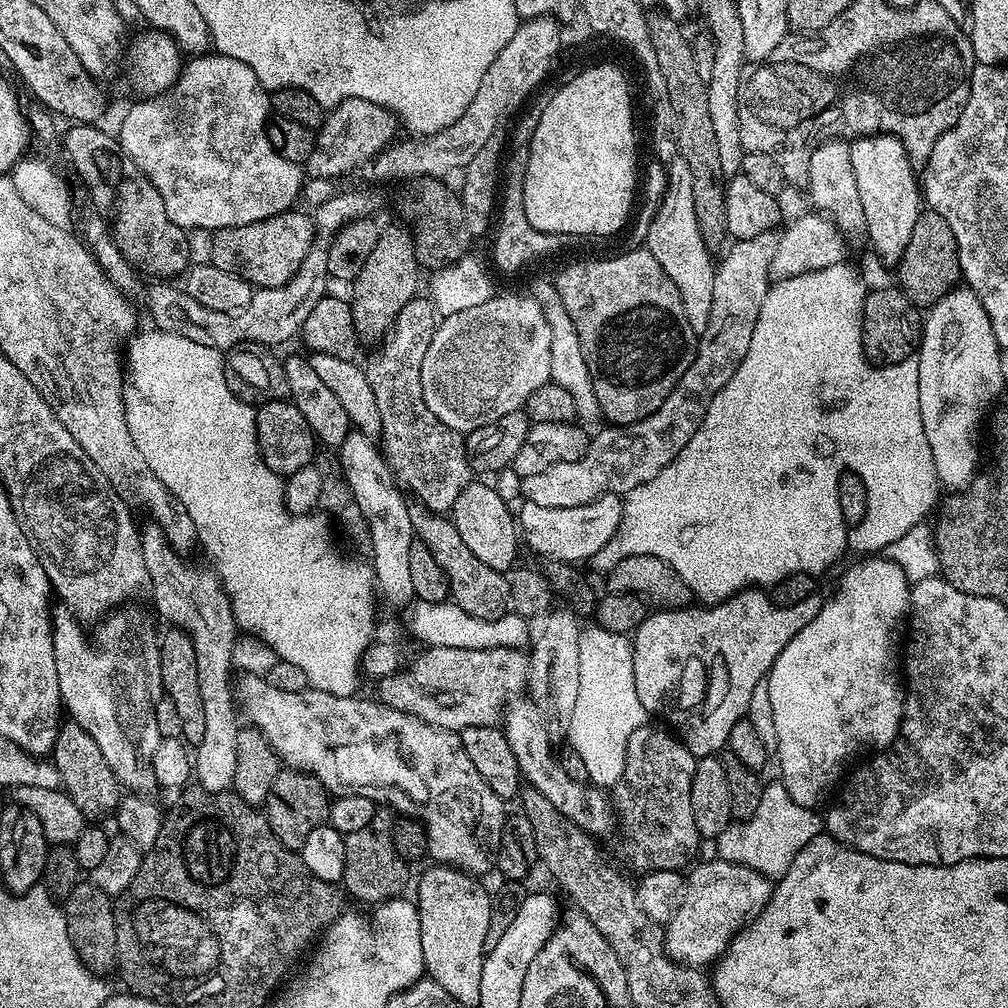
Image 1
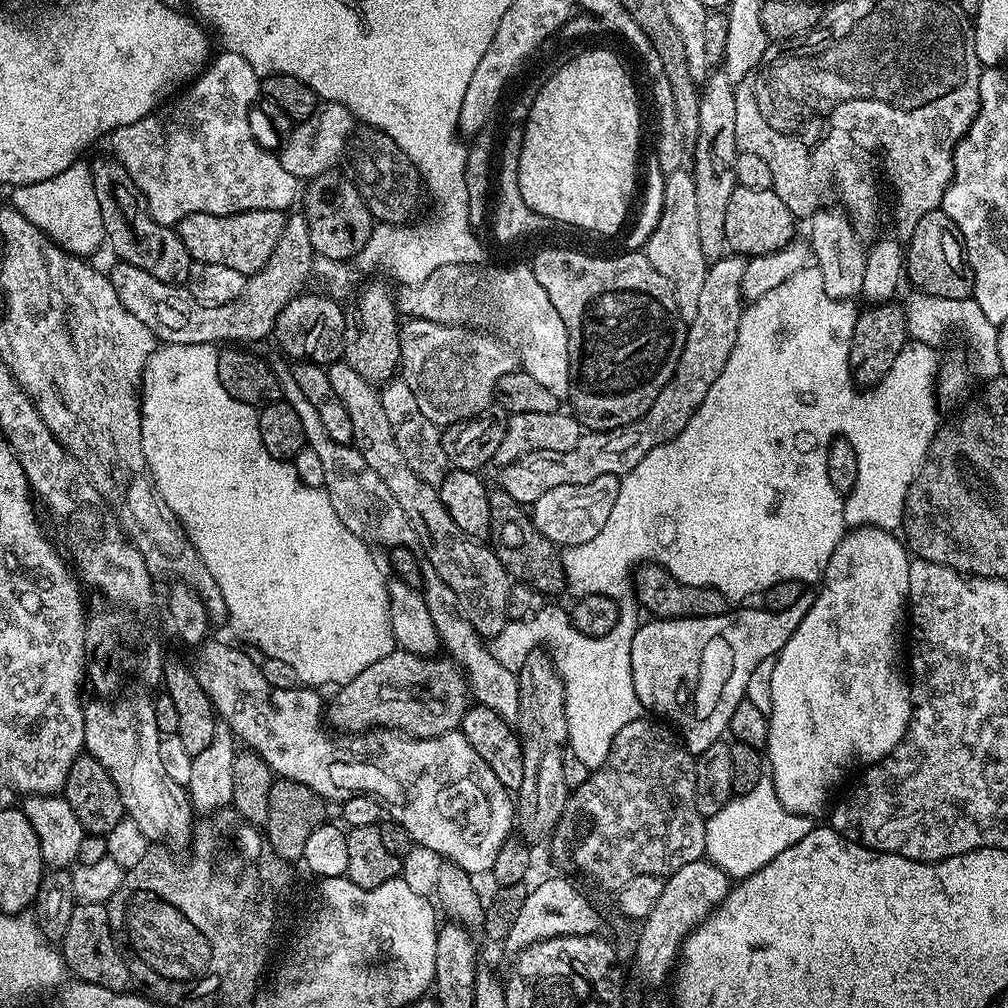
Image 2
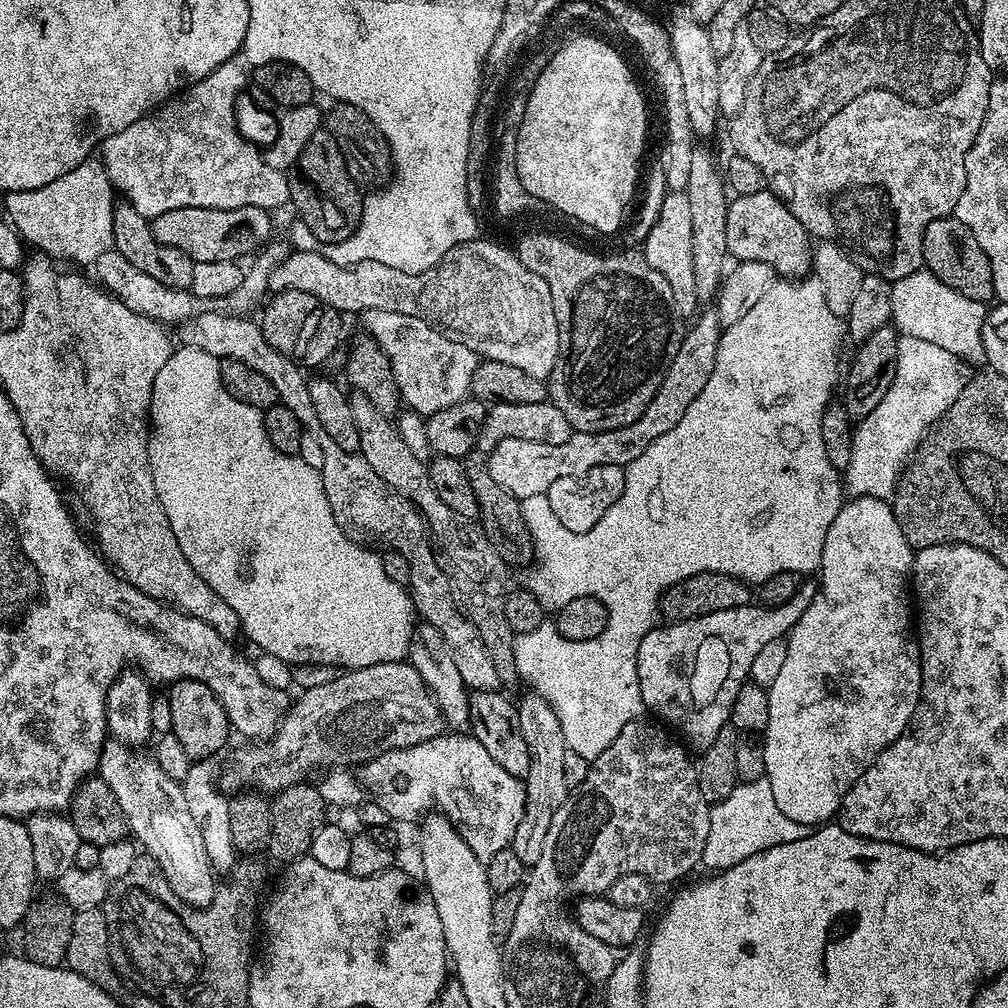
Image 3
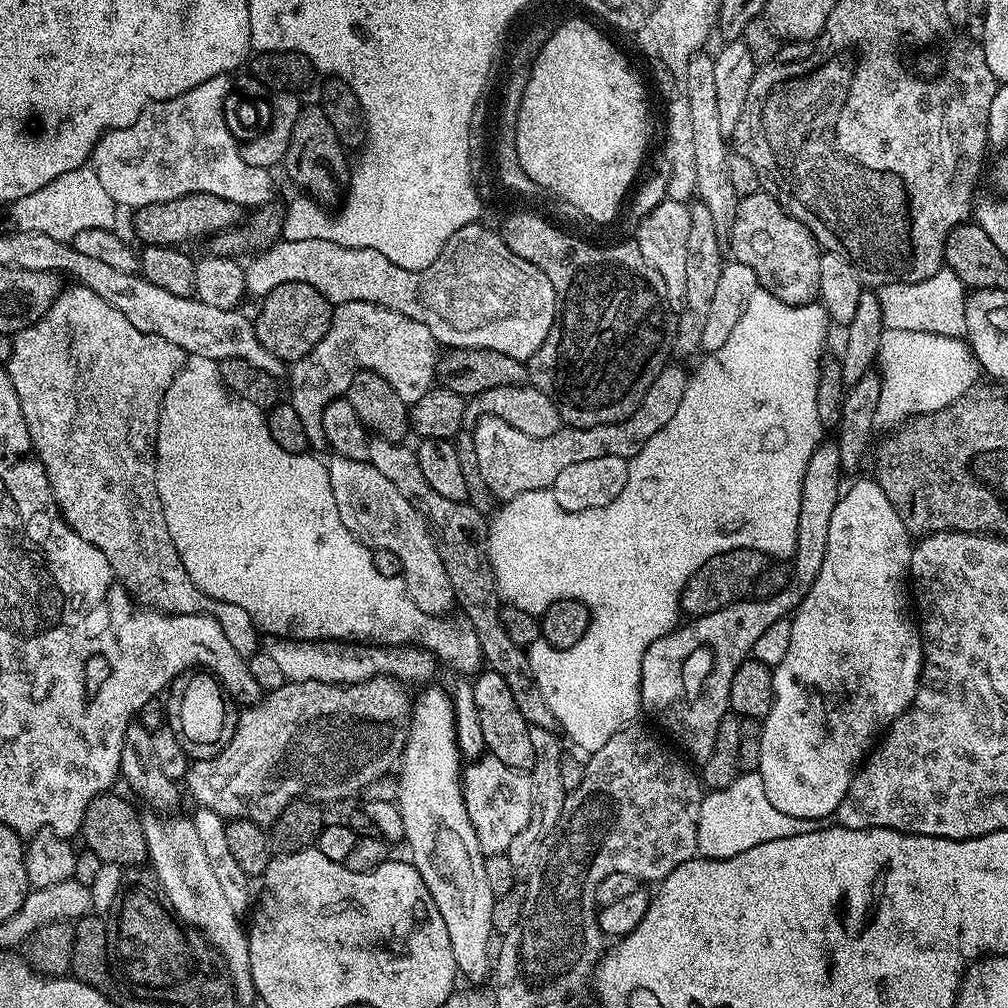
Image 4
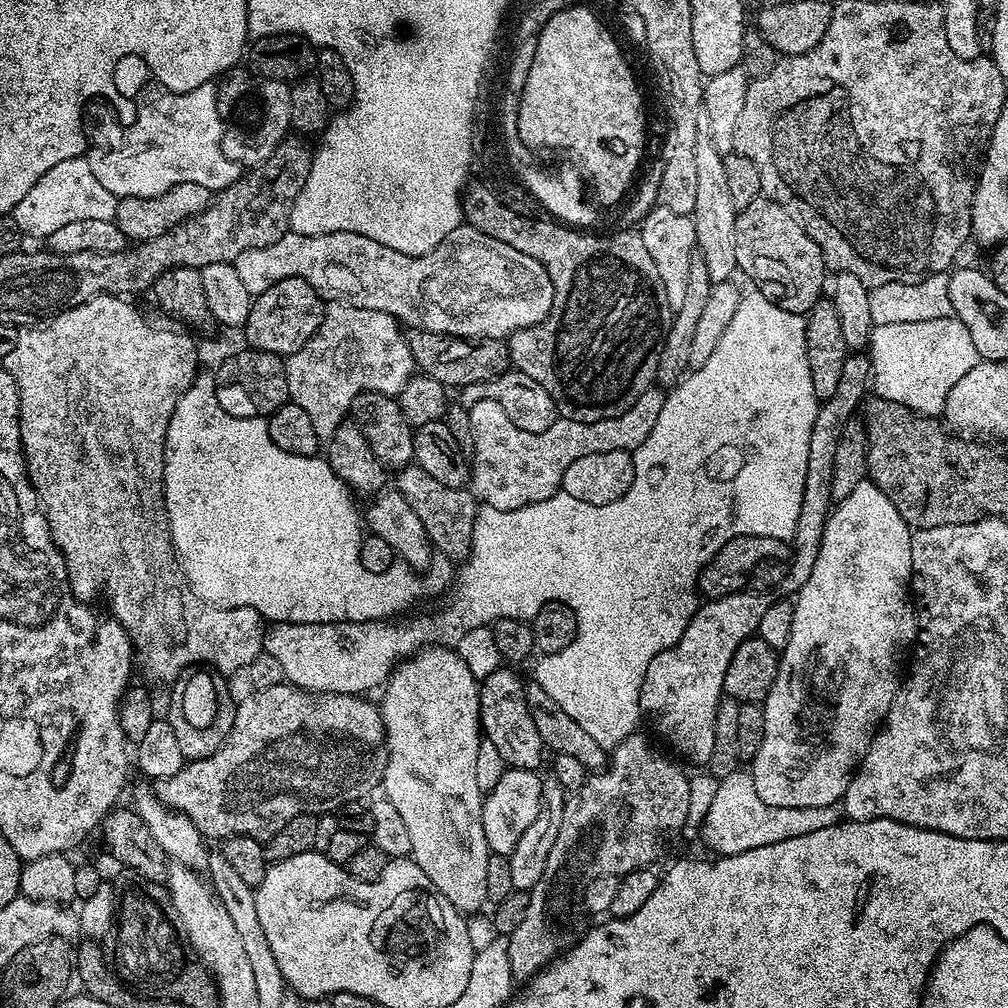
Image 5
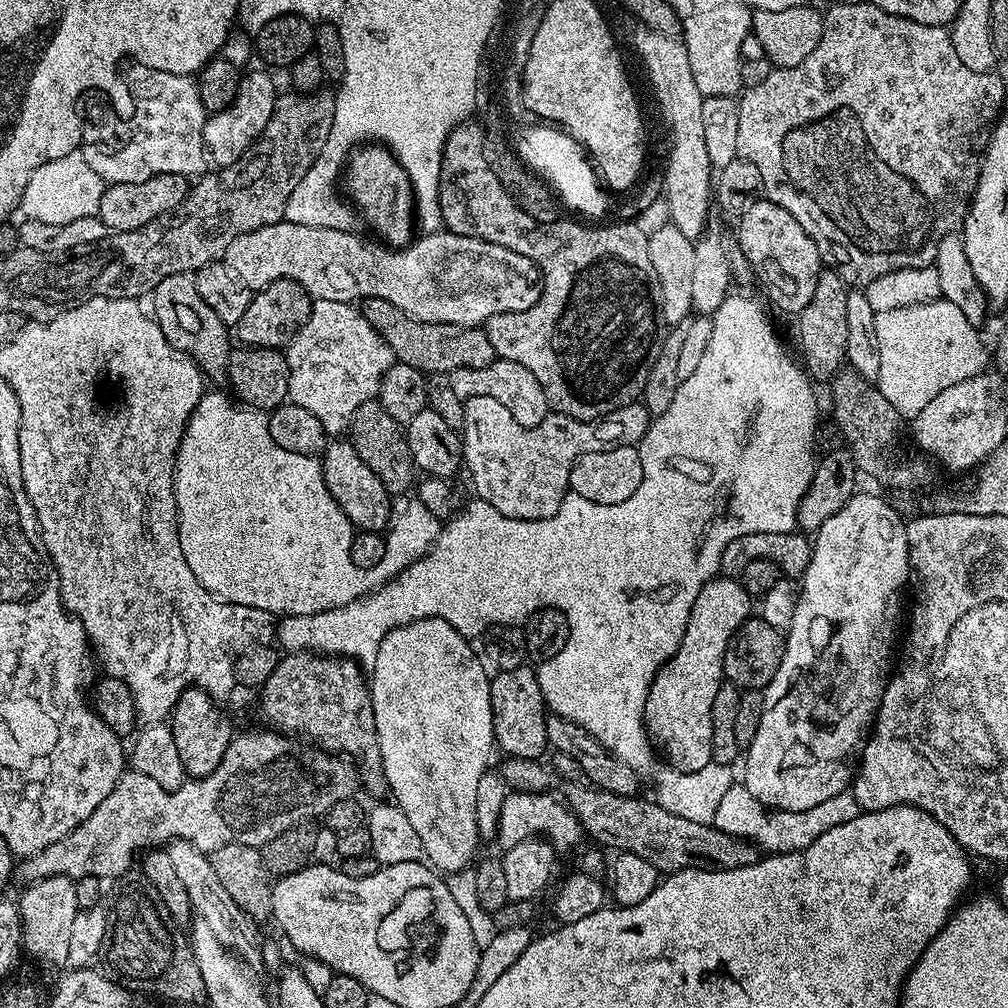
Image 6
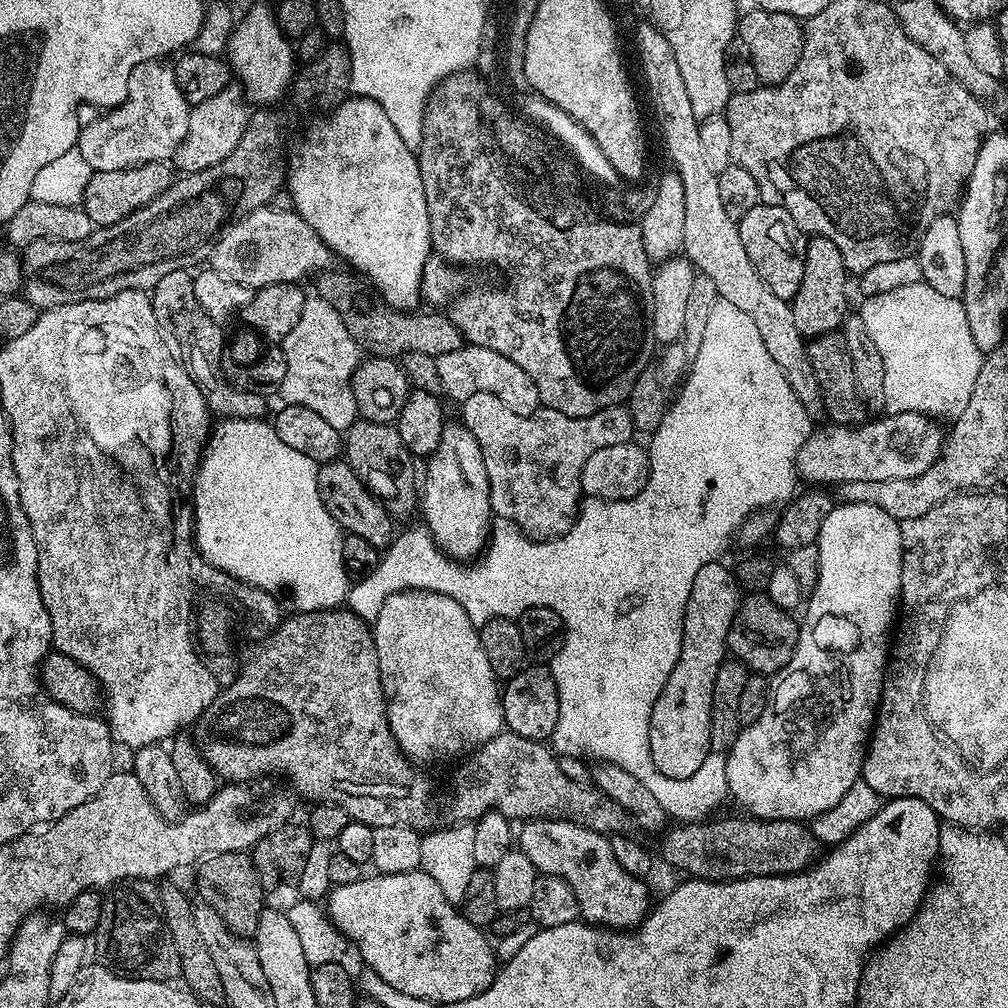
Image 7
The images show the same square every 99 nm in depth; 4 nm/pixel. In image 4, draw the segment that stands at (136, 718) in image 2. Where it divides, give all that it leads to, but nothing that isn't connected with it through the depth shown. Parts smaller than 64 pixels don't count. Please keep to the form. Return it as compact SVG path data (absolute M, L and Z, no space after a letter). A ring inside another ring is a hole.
M148 814L142 819L142 830L146 834L148 847L147 863L164 887L166 898L176 915L192 928L199 928L205 940L220 953L228 977L232 979L236 1000L248 1006L257 999L256 987L250 978L250 950L245 925L240 925L241 917L236 914L229 901L221 892L221 886L213 873L213 867L206 858L206 849L194 831L191 819L181 814Z

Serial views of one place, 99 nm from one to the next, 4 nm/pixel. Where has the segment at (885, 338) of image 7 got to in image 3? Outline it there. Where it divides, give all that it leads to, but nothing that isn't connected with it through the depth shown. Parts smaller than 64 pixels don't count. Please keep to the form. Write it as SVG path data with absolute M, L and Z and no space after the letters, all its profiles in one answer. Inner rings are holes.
M901 335L894 382L886 390L886 398L863 416L855 429L850 466L846 469L847 495L888 500L920 443L946 410L954 406L954 398L962 394L969 379L969 365L954 354L931 342Z

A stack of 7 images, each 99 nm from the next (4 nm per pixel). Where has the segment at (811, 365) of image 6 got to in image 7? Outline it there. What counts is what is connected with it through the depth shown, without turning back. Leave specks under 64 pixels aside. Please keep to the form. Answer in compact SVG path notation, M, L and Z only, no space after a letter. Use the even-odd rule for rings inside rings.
M812 236L806 246L806 270L802 270L802 286L790 302L794 310L794 322L805 338L825 336L837 331L849 315L848 279L850 273L842 262L842 250L825 236Z

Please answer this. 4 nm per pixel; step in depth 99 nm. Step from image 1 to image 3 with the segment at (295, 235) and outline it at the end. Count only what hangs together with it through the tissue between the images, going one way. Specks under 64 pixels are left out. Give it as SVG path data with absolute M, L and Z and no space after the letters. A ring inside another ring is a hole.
M186 206L182 210L166 210L166 214L158 214L150 223L154 238L162 246L182 250L193 262L240 262L243 256L251 257L259 252L273 235L268 216L271 216L269 209L258 206L238 206L234 210Z

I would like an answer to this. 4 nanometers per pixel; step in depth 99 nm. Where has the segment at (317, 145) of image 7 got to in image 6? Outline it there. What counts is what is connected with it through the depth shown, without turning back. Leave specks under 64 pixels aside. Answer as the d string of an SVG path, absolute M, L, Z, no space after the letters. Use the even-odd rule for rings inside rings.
M365 142L353 151L342 173L342 188L348 191L347 199L353 209L377 232L379 239L393 250L403 249L413 243L412 228L414 232L414 197L412 183L406 170L396 161L396 155L379 142Z

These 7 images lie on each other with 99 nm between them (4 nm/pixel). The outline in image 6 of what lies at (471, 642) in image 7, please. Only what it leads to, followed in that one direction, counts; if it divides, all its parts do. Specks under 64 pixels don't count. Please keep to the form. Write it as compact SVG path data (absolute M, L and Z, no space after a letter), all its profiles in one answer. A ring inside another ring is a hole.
M422 618L390 630L386 638L382 638L382 646L378 646L378 658L374 658L374 666L370 670L374 726L380 747L380 767L384 770L384 783L387 791L389 793L392 791L391 799L396 807L402 810L402 814L406 814L406 818L410 818L414 830L418 830L418 838L422 838L427 863L444 874L463 873L468 868L467 864L471 865L477 859L476 844L481 843L478 822L474 818L474 806L478 798L478 778L482 773L489 771L488 759L491 758L492 752L494 753L496 739L492 721L492 703L490 702L490 686L492 685L490 672L484 669L485 661L483 659L480 661L476 657L475 650L468 643L470 643L469 637L454 630L450 622L442 618Z

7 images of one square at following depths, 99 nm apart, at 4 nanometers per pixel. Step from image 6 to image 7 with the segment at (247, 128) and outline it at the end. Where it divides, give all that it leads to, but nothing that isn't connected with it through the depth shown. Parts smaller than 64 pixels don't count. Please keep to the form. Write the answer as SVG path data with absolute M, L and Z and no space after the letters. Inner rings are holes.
M236 82L226 85L221 92L214 94L214 98L206 98L206 102L191 105L191 109L190 130L174 157L175 167L184 174L206 170L222 162L222 158L226 158L226 154L238 146L250 115L250 104L244 89Z

